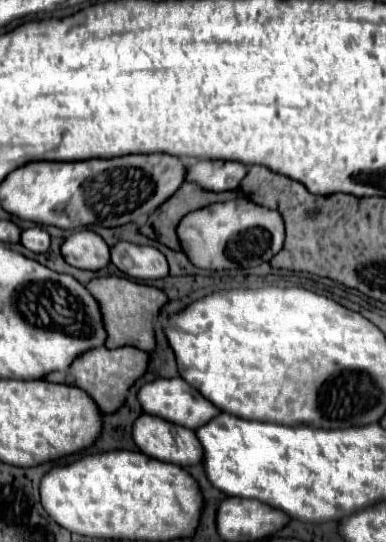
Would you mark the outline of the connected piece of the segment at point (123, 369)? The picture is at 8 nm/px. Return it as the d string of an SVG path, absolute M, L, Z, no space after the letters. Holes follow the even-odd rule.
M94 348L88 350L86 354L82 354L80 358L74 360L74 364L66 370L66 372L52 372L46 376L48 382L62 382L62 384L70 384L70 386L78 386L82 390L86 390L96 404L100 406L100 410L104 414L114 414L116 410L120 410L126 402L128 390L134 386L134 382L146 374L148 370L148 352L138 350L138 348L116 348L116 350L108 350L108 348ZM108 388L110 388L110 396L108 396Z

